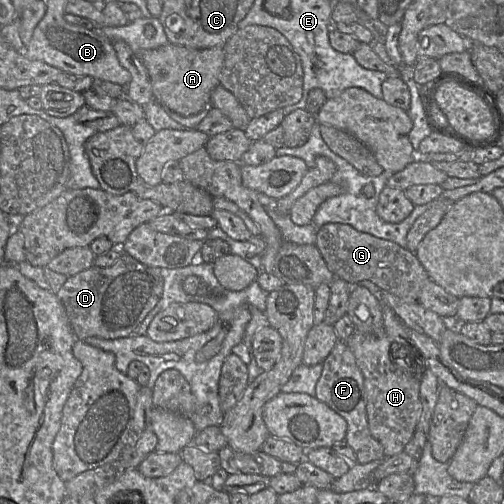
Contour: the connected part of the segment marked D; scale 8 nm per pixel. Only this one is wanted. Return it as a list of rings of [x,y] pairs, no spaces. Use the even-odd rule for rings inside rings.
[[[127,253],[108,267],[92,267],[68,277],[57,292],[71,329],[78,340],[131,336],[161,299],[163,278],[158,268],[147,266]]]

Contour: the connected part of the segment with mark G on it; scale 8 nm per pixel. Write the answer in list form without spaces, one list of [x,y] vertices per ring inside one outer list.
[[[326,223],[319,227],[315,246],[335,277],[350,285],[368,280],[382,292],[389,292],[406,302],[417,301],[421,287],[429,279],[414,253],[392,241],[360,232],[347,224]]]

